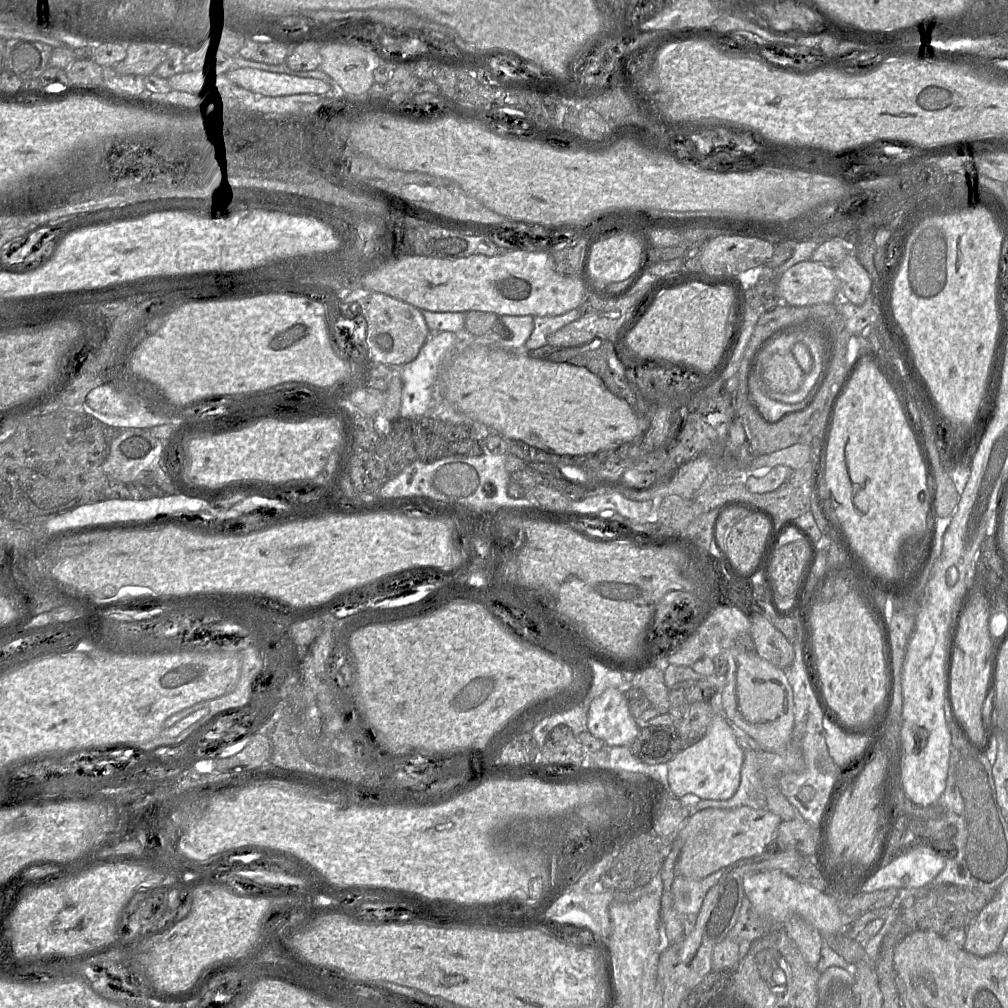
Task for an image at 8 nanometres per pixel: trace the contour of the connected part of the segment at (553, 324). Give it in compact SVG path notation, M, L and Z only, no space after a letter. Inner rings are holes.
M578 308L557 316L533 316L534 328L523 350L528 352L548 344L548 338L557 330L581 317Z

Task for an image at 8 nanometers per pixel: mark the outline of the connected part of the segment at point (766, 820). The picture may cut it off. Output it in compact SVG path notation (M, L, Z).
M748 806L691 813L678 831L683 847L677 876L702 879L741 859L763 854L766 846L776 839L781 822L781 818L768 809Z

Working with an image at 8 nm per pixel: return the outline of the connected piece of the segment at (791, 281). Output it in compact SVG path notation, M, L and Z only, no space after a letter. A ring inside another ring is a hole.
M811 260L799 262L781 276L775 275L777 296L790 306L805 307L835 303L840 297L840 281L834 268Z

